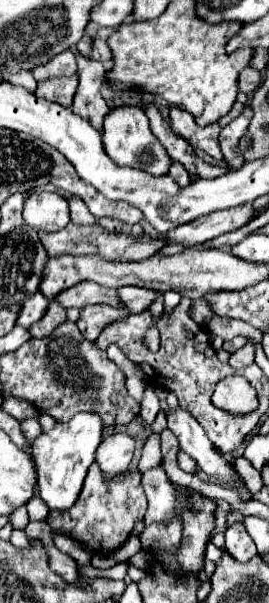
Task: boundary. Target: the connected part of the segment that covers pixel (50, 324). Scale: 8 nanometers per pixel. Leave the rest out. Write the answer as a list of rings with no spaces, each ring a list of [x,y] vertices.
[[[57,302],[49,304],[49,312],[45,312],[45,316],[33,324],[29,330],[33,334],[33,338],[45,338],[49,336],[57,326],[61,326],[67,320],[67,310],[61,308]]]

